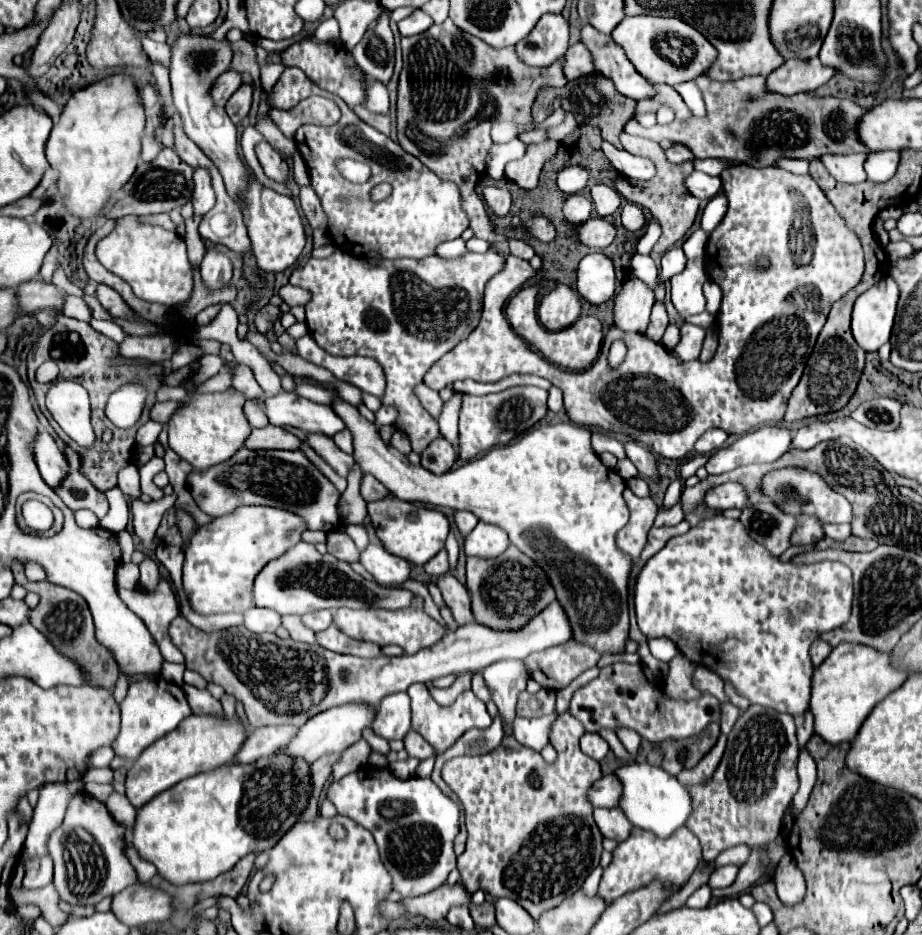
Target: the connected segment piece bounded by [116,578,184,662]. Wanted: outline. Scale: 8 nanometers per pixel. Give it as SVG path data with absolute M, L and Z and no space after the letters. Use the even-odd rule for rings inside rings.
M160 578L160 584L154 594L130 592L120 586L116 586L116 590L118 590L118 596L124 600L124 604L144 620L144 624L150 630L152 638L156 640L164 660L184 662L182 652L176 646L172 646L172 640L168 636L170 622L178 616L178 602L176 602L176 596L174 596L170 584L164 578Z

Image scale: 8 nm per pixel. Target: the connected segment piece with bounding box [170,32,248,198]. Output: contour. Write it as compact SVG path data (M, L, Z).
M178 32L172 44L172 58L170 58L170 82L172 82L172 96L174 106L182 116L186 136L200 146L200 150L218 166L226 190L232 198L246 184L248 168L238 154L238 138L236 138L236 124L228 118L226 110L212 100L212 86L222 72L230 68L232 62L232 46L230 42L216 40L210 34L194 34L194 32Z

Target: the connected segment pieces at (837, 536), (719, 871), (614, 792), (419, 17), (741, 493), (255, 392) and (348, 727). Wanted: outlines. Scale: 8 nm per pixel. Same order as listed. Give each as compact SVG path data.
M824 524L824 532L836 542L844 542L848 536L852 536L852 526L850 524Z
M720 866L720 868L716 868L712 872L710 880L708 880L708 886L710 888L726 888L726 886L730 886L736 880L738 870L740 870L738 866Z
M616 774L604 776L600 778L588 792L590 802L598 808L616 808L620 806L620 798L622 798L622 784L618 780Z
M414 10L408 18L404 18L404 20L398 22L398 30L400 30L402 36L414 36L414 34L424 32L430 24L432 24L432 18L426 12Z
M728 482L728 484L720 484L712 490L708 490L704 502L708 508L718 508L718 510L744 508L748 504L748 492L742 484Z
M236 364L236 366L232 366L230 372L232 372L232 386L234 386L236 390L240 390L246 398L254 398L254 400L262 402L264 392L262 392L262 388L258 386L258 382L256 382L256 378L254 378L254 372L252 372L248 366Z
M342 704L336 708L324 710L316 716L312 716L304 726L300 726L300 732L284 748L284 752L294 756L294 758L300 756L308 762L314 762L322 754L328 754L328 752L344 752L344 748L352 746L354 742L358 742L362 738L362 732L366 728L370 728L374 718L376 718L376 708L370 704Z

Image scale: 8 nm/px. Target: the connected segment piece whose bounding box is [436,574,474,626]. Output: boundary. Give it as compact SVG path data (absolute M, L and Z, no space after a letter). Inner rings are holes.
M452 574L440 576L436 586L440 588L440 592L444 596L444 602L452 610L454 620L458 622L458 626L464 626L464 624L474 620L472 618L472 610L470 610L470 594Z

